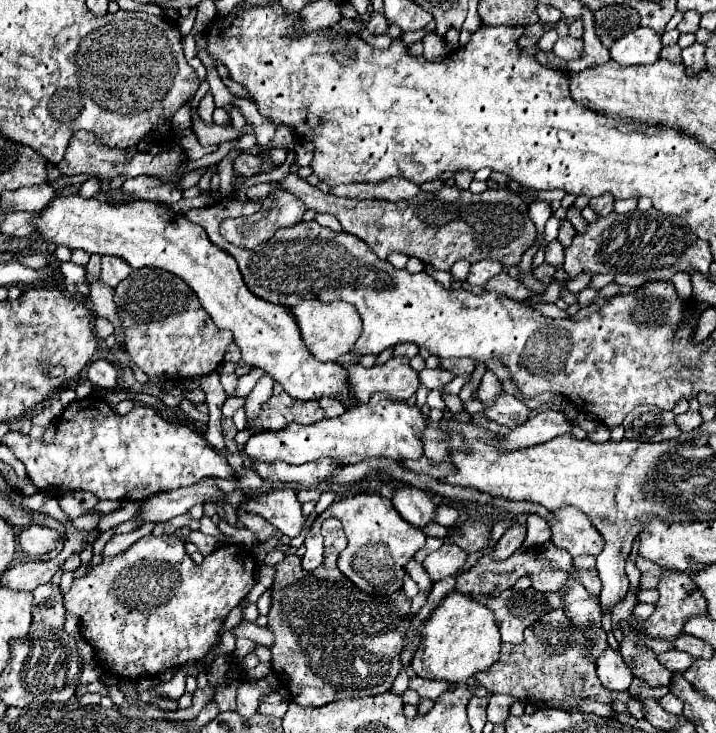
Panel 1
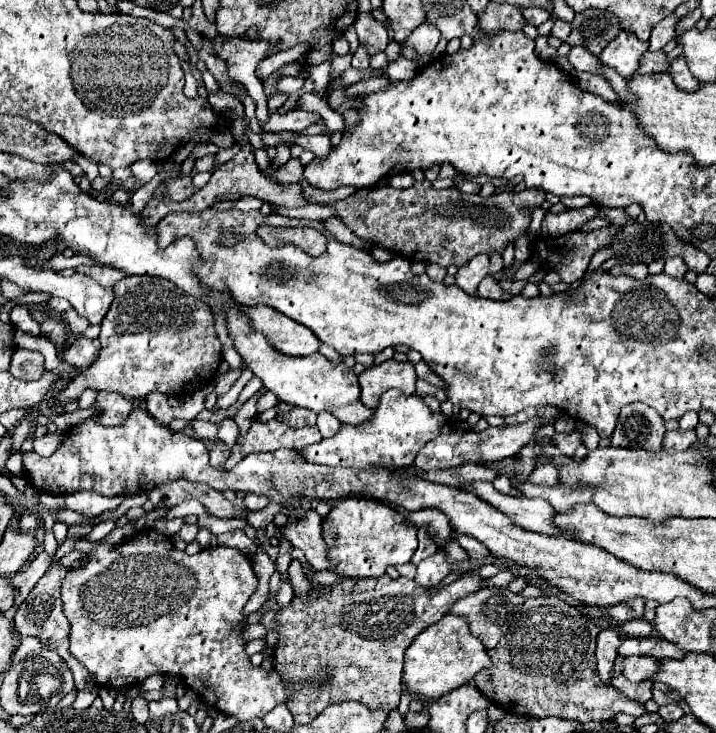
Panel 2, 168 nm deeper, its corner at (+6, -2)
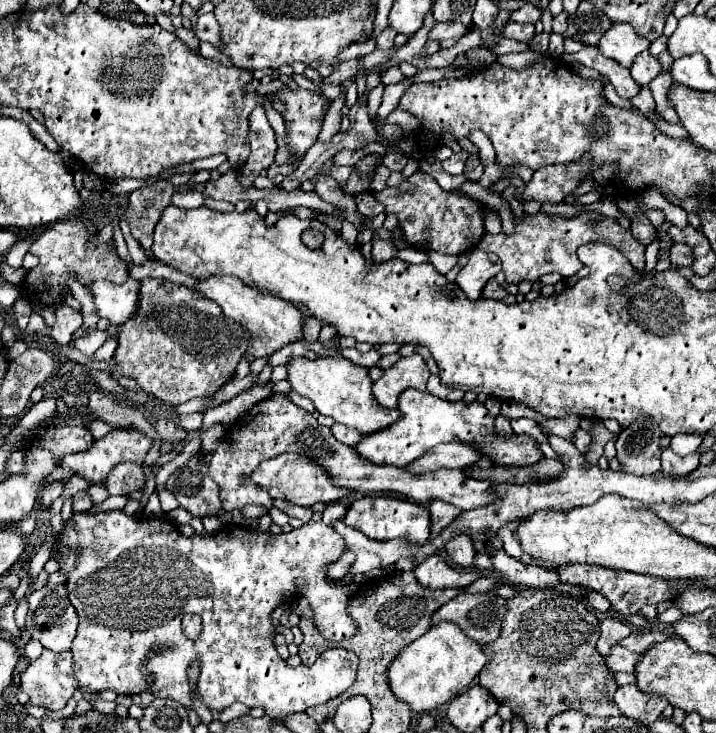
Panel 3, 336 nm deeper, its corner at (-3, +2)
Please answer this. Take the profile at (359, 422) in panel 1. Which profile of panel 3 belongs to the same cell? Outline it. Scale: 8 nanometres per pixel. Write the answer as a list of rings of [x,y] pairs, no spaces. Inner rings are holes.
[[[406,390],[398,398],[398,410],[402,418],[392,424],[388,430],[380,430],[362,438],[356,450],[374,464],[392,464],[392,466],[408,466],[416,458],[420,458],[430,448],[442,442],[468,442],[480,450],[482,456],[492,460],[496,466],[532,466],[544,454],[538,448],[538,442],[528,434],[512,434],[510,438],[502,438],[496,434],[494,418],[488,414],[486,406],[478,400],[466,402],[448,402],[440,400],[428,392]]]

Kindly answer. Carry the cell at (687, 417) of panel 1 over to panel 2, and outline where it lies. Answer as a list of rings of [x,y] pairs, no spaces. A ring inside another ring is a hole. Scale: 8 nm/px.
[[[671,430],[665,434],[663,450],[681,452],[681,450],[687,450],[687,446],[691,446],[695,440],[697,440],[695,430]]]

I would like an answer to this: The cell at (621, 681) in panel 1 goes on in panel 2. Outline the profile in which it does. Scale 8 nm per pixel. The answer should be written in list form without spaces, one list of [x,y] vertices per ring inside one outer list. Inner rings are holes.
[[[601,630],[597,636],[597,674],[603,684],[611,680],[613,674],[613,662],[617,656],[617,648],[621,646],[621,636],[617,630]]]

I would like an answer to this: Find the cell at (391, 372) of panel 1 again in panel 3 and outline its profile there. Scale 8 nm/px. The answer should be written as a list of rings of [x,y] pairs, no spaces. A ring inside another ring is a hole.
[[[412,354],[406,358],[400,358],[394,366],[390,366],[384,376],[374,382],[372,392],[376,400],[386,408],[398,406],[398,396],[408,390],[426,390],[426,382],[430,378],[430,370],[420,354]]]

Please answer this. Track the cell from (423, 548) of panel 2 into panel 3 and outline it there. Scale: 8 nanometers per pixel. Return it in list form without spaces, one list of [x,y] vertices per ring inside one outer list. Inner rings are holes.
[[[432,500],[430,502],[430,518],[432,518],[432,538],[436,534],[440,534],[440,530],[444,530],[444,526],[448,526],[462,510],[456,510],[456,506],[442,502],[442,500]]]

